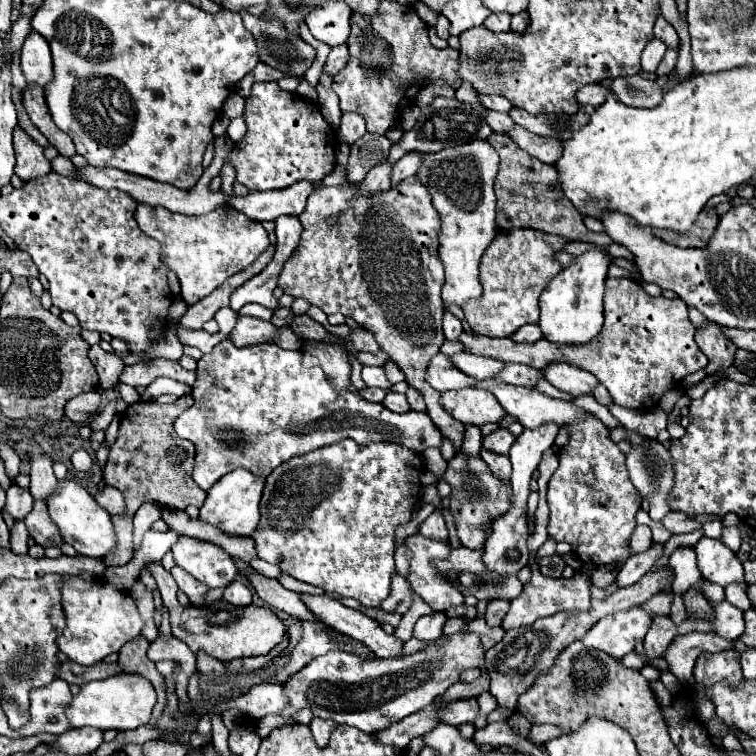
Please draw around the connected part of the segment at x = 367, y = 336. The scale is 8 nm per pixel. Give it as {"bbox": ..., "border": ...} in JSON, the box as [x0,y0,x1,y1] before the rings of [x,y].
{"bbox":[351,328,381,352],"border":[[[355,328],[353,330],[353,336],[351,336],[351,342],[353,342],[353,348],[357,352],[377,352],[381,350],[373,338],[373,334],[365,328]]]}

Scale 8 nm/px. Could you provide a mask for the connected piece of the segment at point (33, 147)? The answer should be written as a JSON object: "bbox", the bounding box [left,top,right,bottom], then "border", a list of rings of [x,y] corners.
{"bbox":[13,126,51,182],"border":[[[17,126],[13,130],[13,146],[15,146],[15,154],[17,154],[15,174],[23,182],[51,172],[51,162],[45,158],[43,148],[21,126]]]}

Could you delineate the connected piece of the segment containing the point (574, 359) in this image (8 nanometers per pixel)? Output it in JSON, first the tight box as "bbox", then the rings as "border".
{"bbox":[459,278,707,410],"border":[[[607,278],[603,306],[605,306],[603,328],[601,328],[599,336],[593,338],[591,342],[587,342],[585,346],[557,346],[547,340],[537,340],[535,344],[517,344],[511,338],[489,338],[489,336],[477,334],[477,332],[461,332],[459,342],[465,346],[465,352],[469,352],[469,354],[489,356],[489,358],[495,358],[501,362],[527,364],[527,366],[533,366],[539,370],[553,362],[573,364],[577,368],[591,372],[609,390],[615,404],[619,404],[623,408],[633,408],[633,410],[651,410],[651,408],[659,406],[659,400],[667,390],[677,388],[687,374],[697,372],[707,366],[705,354],[699,350],[699,346],[693,340],[695,326],[691,324],[689,314],[687,314],[687,304],[681,298],[673,298],[673,300],[669,300],[665,296],[655,298],[655,296],[649,296],[639,286],[639,282],[635,282],[631,278]]]}

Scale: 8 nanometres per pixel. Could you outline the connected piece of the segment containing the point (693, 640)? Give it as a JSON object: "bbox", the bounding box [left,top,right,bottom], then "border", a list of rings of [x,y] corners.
{"bbox":[663,634,735,684],"border":[[[683,634],[677,636],[665,650],[663,658],[669,664],[671,674],[677,676],[681,684],[693,684],[693,664],[701,652],[721,652],[735,648],[735,642],[717,638],[717,634]]]}

